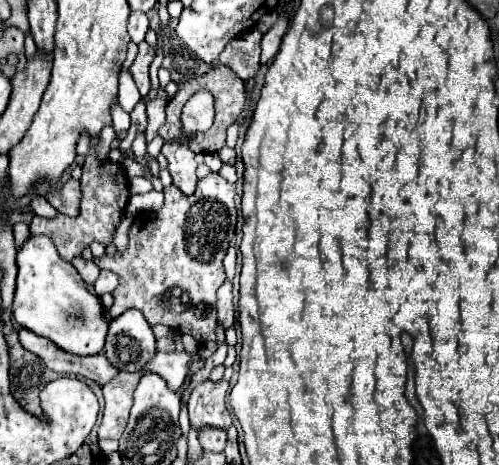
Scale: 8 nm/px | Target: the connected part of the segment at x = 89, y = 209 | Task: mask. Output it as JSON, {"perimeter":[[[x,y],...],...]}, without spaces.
{"perimeter":[[[92,138],[90,142],[90,152],[84,158],[82,166],[82,178],[80,178],[80,214],[78,216],[66,216],[66,214],[56,214],[54,218],[40,218],[32,216],[30,222],[30,232],[32,234],[46,234],[52,238],[52,242],[58,248],[58,254],[64,260],[72,260],[76,256],[82,256],[84,248],[88,248],[92,242],[100,242],[104,246],[110,246],[114,240],[114,232],[120,224],[120,218],[126,210],[130,190],[128,190],[128,178],[122,174],[124,168],[118,162],[112,160],[102,160],[96,154],[100,138]]]}

